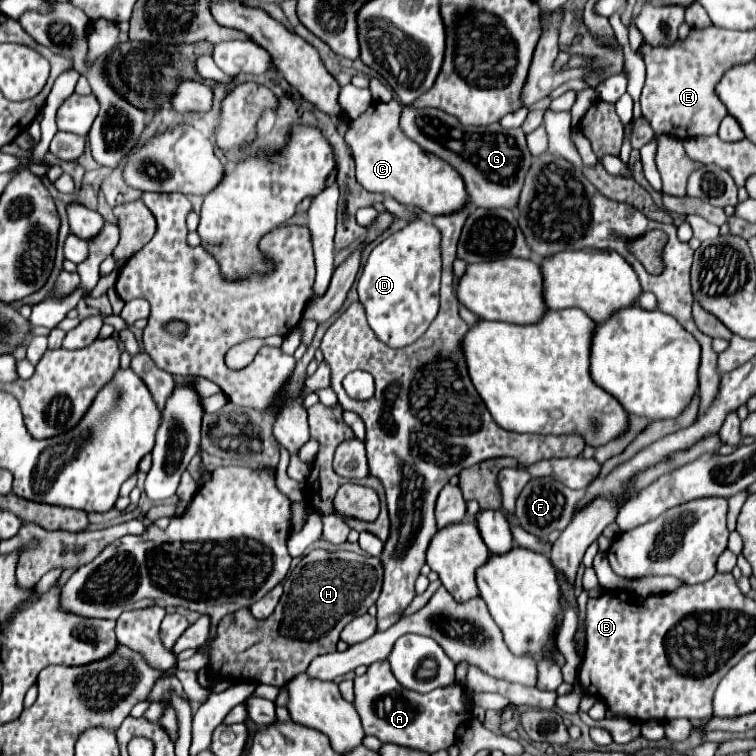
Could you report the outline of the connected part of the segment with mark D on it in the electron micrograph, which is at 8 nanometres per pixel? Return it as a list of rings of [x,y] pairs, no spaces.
[[[428,220],[410,222],[370,252],[358,280],[358,296],[380,342],[404,348],[428,330],[440,308],[440,270],[440,232]]]

